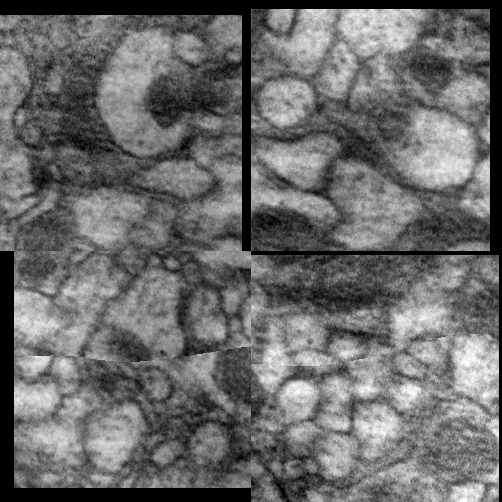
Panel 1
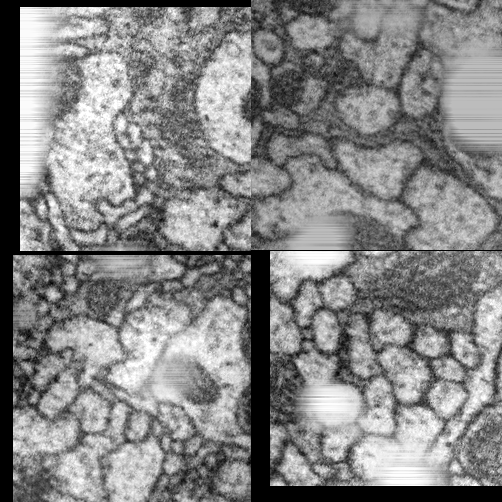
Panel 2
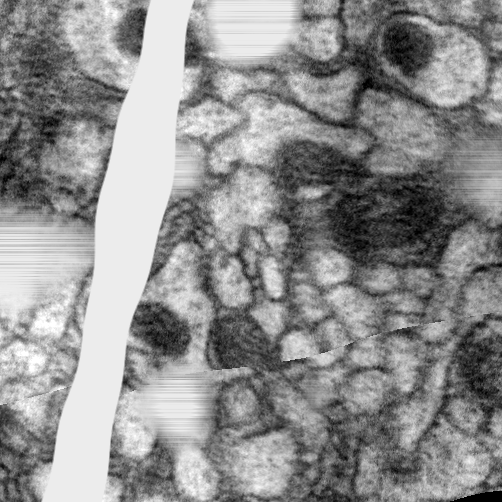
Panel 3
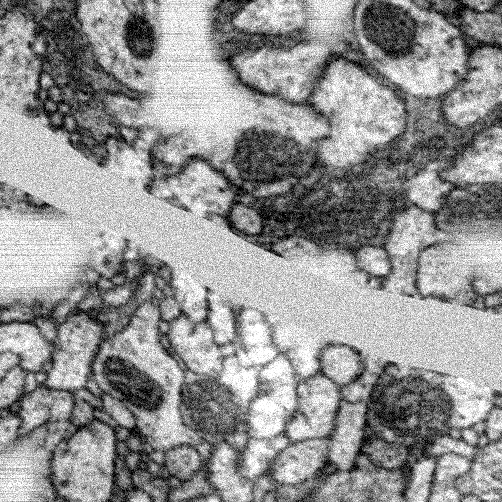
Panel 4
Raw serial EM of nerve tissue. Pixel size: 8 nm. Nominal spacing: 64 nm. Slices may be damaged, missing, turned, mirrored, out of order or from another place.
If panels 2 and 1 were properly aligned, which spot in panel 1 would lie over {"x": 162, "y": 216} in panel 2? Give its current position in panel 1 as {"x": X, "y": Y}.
{"x": 63, "y": 211}

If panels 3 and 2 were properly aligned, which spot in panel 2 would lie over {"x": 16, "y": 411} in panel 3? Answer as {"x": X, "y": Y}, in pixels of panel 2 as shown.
{"x": 57, "y": 469}

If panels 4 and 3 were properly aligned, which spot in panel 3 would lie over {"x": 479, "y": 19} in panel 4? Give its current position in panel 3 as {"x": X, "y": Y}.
{"x": 499, "y": 30}

